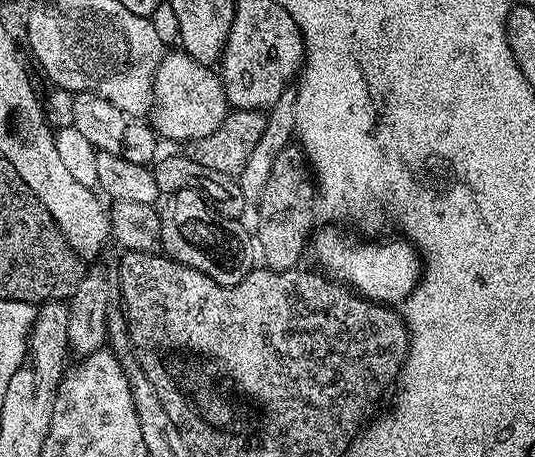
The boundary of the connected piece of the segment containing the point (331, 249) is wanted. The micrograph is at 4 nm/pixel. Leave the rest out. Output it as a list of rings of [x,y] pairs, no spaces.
[[[323,229],[318,233],[319,230],[313,237],[313,249],[315,245],[315,253],[324,265],[322,268],[332,269],[327,271],[342,279],[368,300],[401,303],[418,285],[421,276],[421,254],[410,241],[398,239],[399,241],[383,241],[380,245],[351,245],[350,239],[339,237],[335,229]]]

